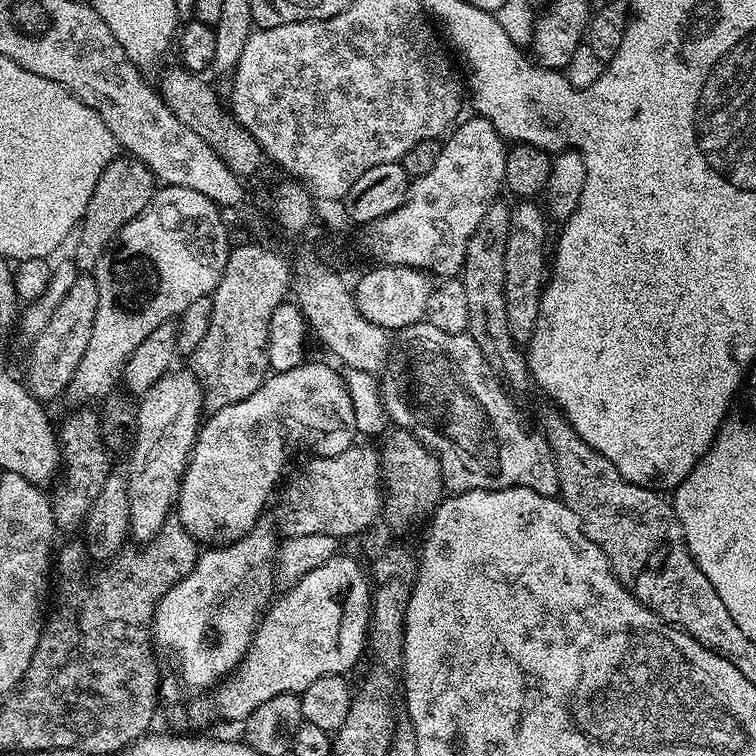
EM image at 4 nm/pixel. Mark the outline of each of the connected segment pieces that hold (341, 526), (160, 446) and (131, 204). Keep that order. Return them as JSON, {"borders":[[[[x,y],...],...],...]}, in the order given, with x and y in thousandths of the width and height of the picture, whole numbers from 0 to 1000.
{"borders":[[[[467,590],[446,603],[419,603],[409,610],[382,638],[370,679],[362,683],[377,710],[399,706],[437,706],[446,712],[471,709],[484,702],[497,683],[500,688],[505,677],[505,636],[503,601],[496,591]]],[[[251,489],[221,492],[197,519],[190,520],[180,541],[180,575],[172,589],[175,620],[168,620],[169,657],[172,659],[171,705],[181,709],[185,717],[202,714],[229,681],[230,668],[238,660],[238,639],[249,620],[249,607],[254,604],[254,593],[259,587],[259,575],[265,573],[267,549],[271,544],[270,522],[259,497]]],[[[168,204],[148,212],[140,220],[140,225],[135,225],[130,246],[124,246],[124,257],[119,257],[114,283],[103,302],[103,316],[142,328],[161,304],[161,299],[167,299],[193,278],[204,258],[201,243],[204,245],[204,234],[188,213]]]]}

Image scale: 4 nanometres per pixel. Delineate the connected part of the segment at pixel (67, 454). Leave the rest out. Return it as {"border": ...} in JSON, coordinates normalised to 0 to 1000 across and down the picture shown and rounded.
{"border":[[[116,542],[97,544],[101,546],[77,566],[77,581],[82,589],[82,635],[85,630],[85,640],[75,639],[67,647],[66,660],[70,689],[81,705],[95,704],[99,698],[101,702],[110,700],[116,677],[124,669],[124,659],[135,653],[135,643],[140,638],[143,626],[151,619],[147,606],[143,604],[147,603],[146,595],[138,589],[135,579],[132,545],[111,544]]]}

